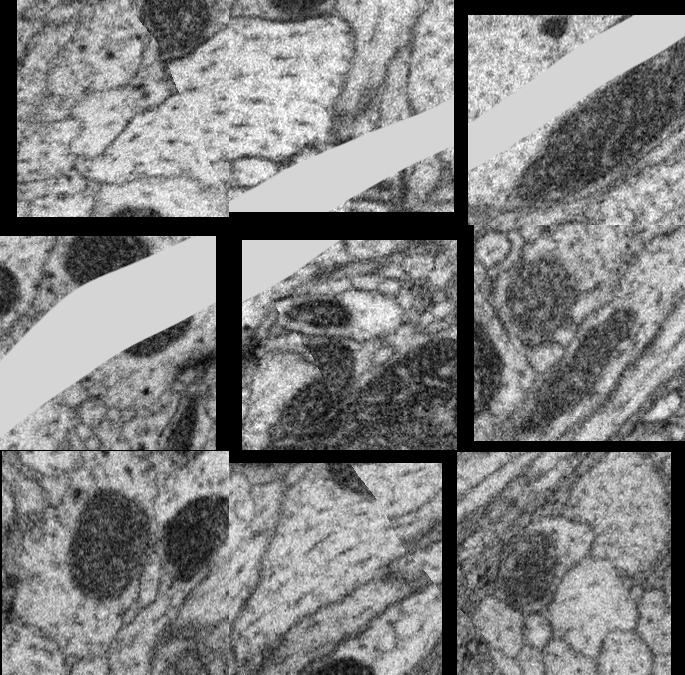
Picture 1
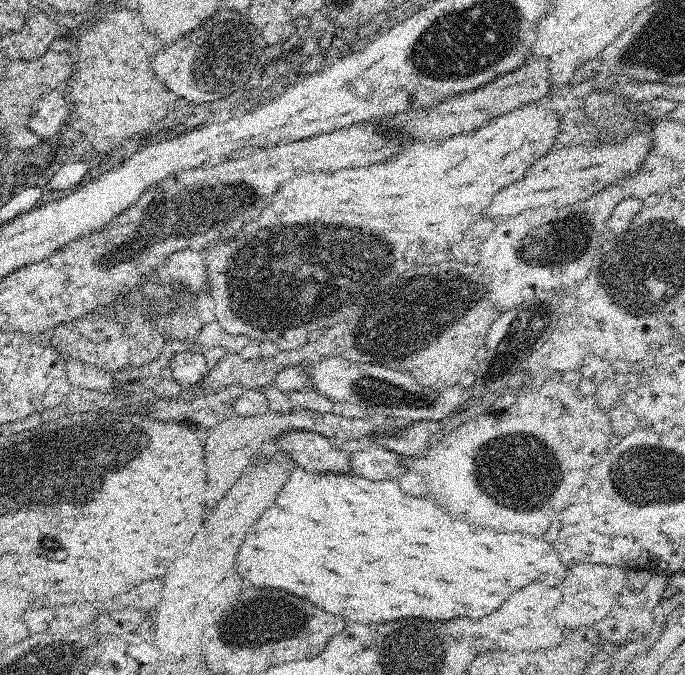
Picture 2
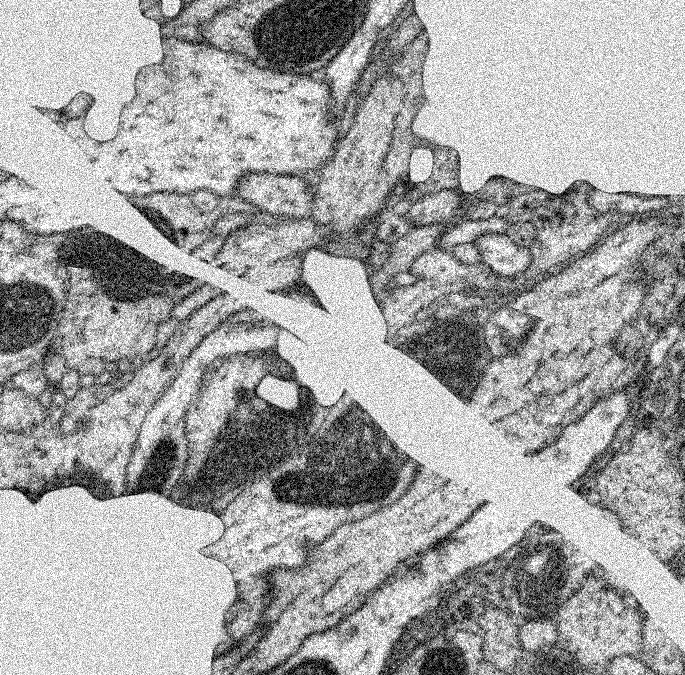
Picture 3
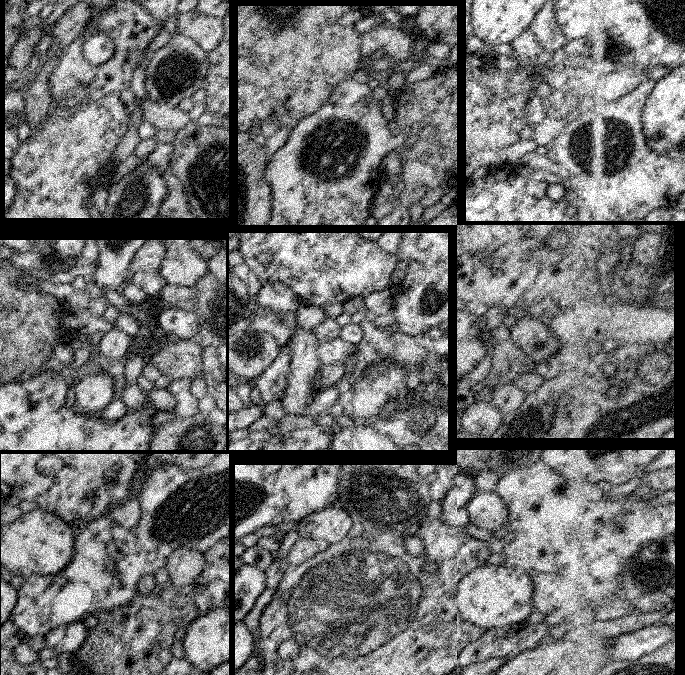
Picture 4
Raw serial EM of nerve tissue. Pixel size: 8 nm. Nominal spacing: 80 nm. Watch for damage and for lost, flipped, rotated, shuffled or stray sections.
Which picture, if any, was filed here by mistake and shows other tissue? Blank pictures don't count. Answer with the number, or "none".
4

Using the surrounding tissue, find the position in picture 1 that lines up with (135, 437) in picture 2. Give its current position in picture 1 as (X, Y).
(520, 192)

